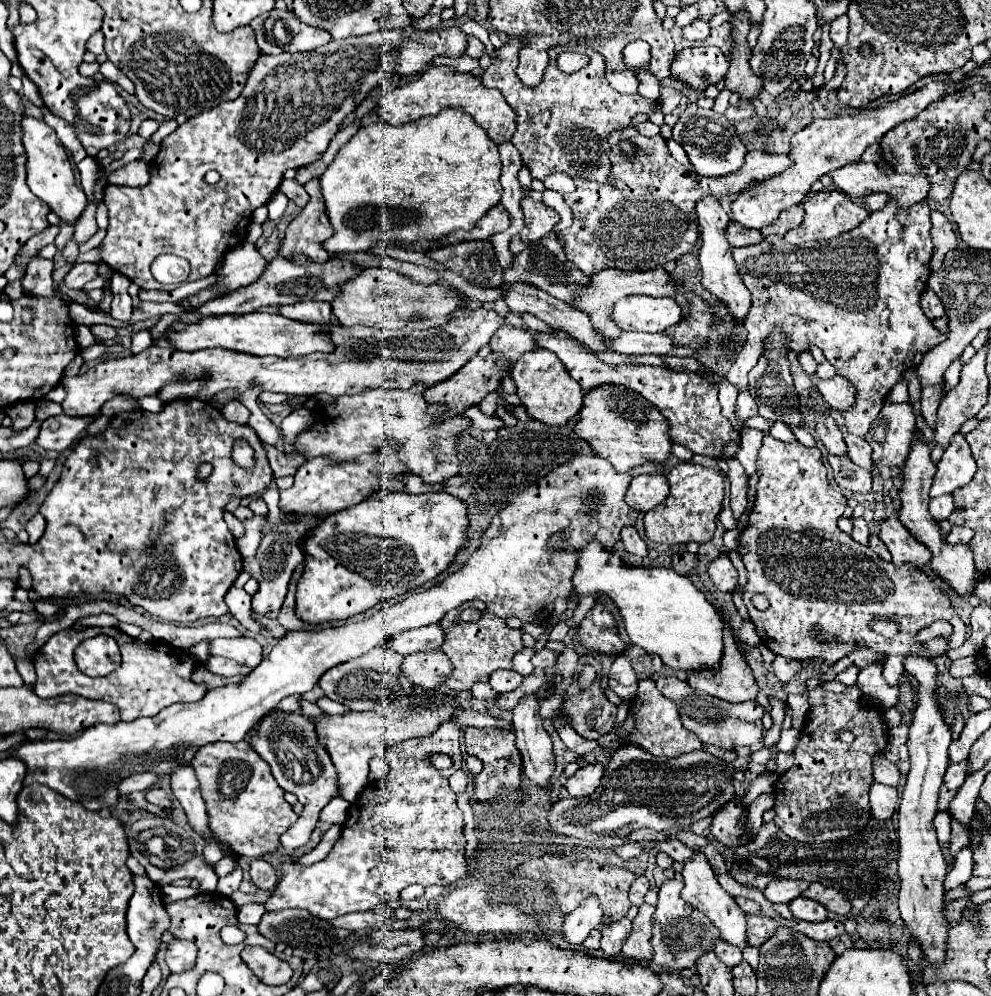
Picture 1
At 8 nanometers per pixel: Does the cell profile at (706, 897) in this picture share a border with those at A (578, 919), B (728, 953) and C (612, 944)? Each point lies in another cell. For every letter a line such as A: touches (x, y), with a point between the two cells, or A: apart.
A: apart
B: touches (730, 944)
C: apart

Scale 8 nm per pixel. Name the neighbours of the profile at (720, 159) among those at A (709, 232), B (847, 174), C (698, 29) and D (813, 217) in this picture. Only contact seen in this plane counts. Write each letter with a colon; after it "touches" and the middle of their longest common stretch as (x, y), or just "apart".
A: apart
B: apart
C: apart
D: apart

